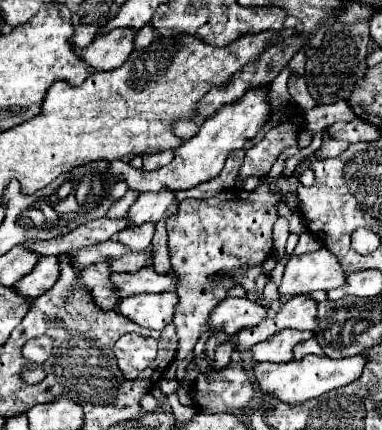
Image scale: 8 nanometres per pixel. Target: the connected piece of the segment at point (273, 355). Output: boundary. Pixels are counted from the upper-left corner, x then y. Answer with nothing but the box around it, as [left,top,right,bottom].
[252,329,312,363]

